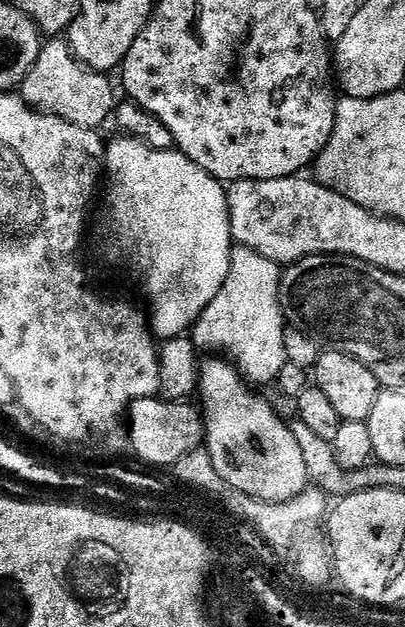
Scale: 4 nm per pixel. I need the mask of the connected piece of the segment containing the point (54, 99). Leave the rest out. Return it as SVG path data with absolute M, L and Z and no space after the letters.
M48 39L41 44L38 59L20 82L18 93L33 109L53 113L55 117L66 119L83 129L99 130L100 124L113 116L118 104L116 93L108 80L105 74L87 69L77 61L68 48L67 40Z

